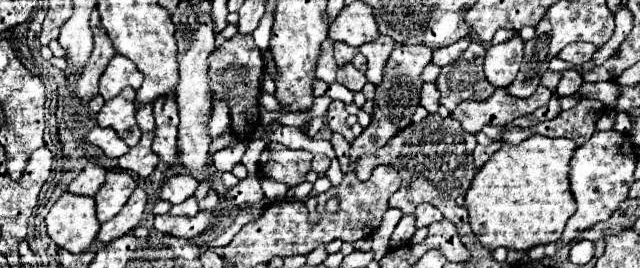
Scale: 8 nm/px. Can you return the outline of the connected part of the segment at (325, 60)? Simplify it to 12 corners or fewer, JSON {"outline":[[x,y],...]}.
{"outline":[[332,40],[320,48],[316,78],[334,82],[338,64],[332,56]]}

